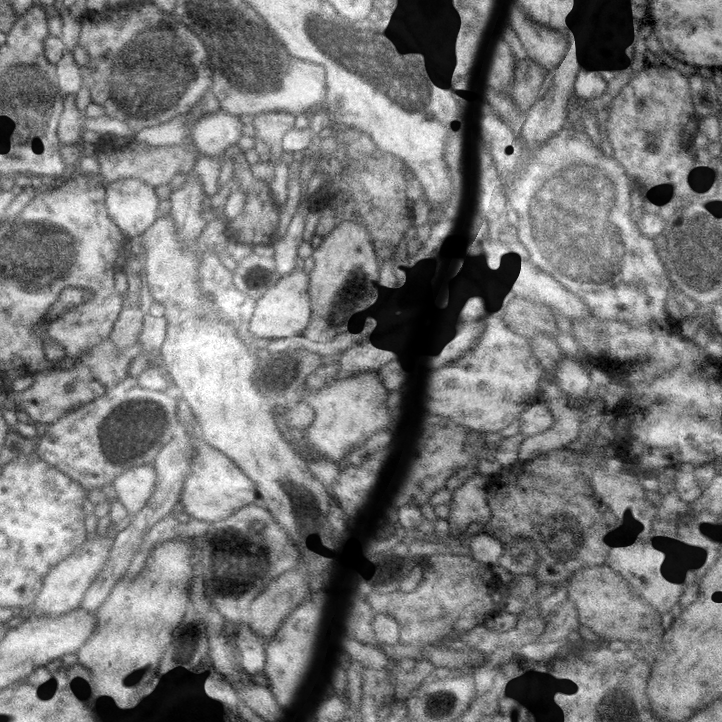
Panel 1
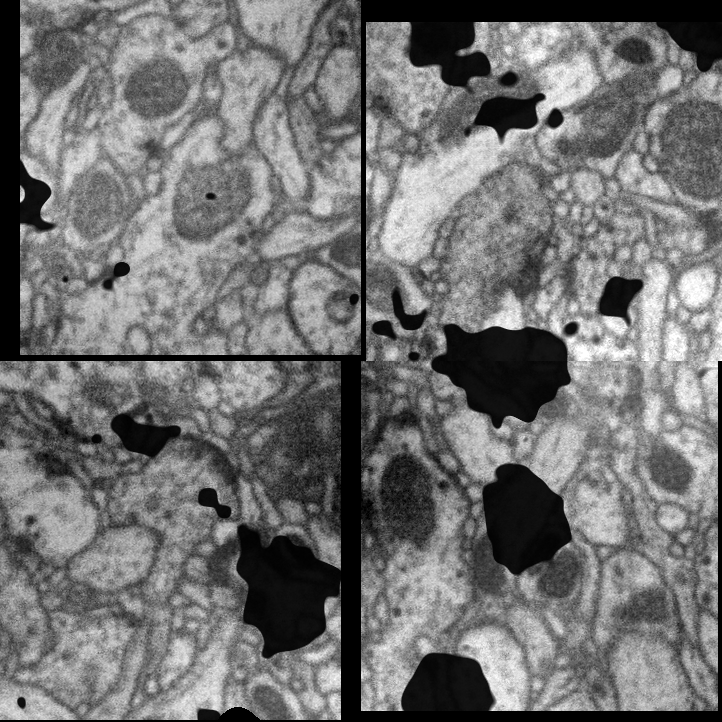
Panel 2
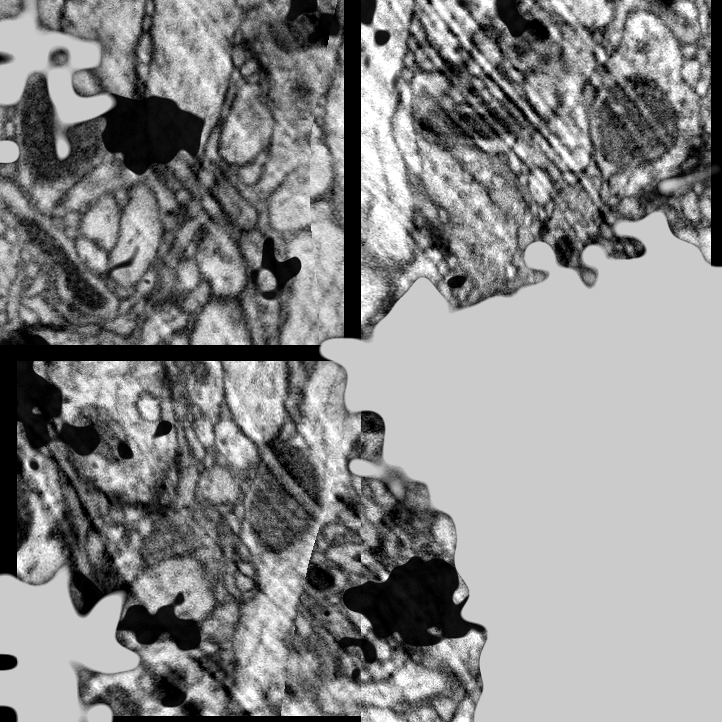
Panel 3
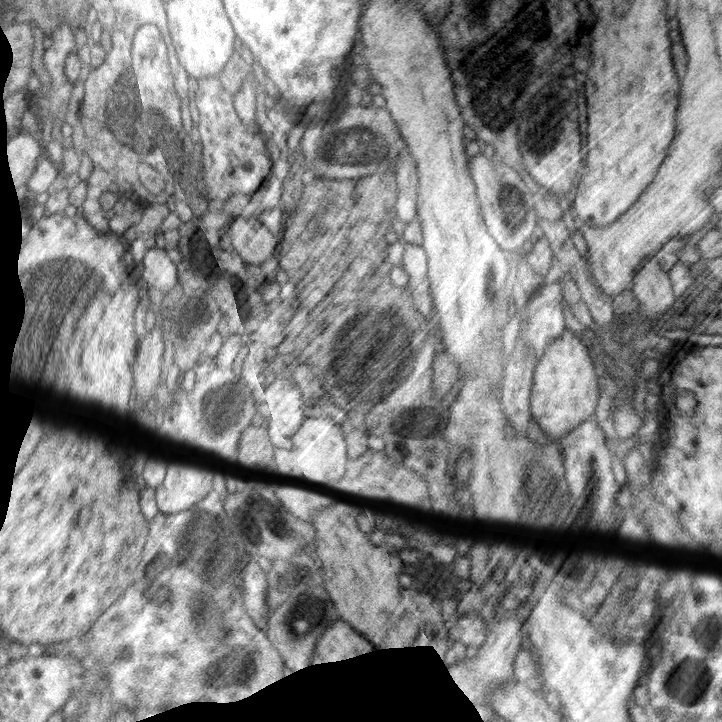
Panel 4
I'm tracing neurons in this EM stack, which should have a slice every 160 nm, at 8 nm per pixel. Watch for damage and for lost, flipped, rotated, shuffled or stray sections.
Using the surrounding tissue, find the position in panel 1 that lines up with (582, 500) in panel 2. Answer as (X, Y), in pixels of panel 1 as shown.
(214, 475)

